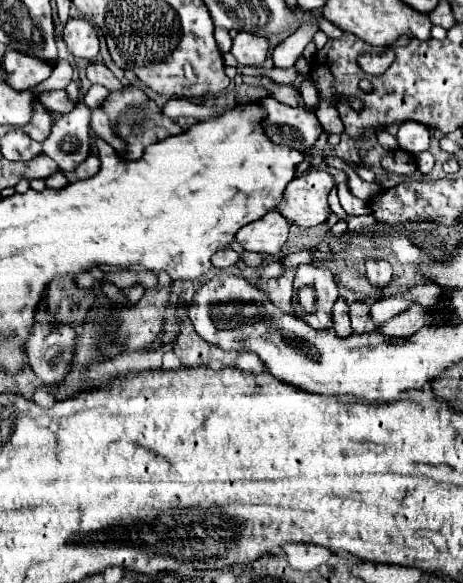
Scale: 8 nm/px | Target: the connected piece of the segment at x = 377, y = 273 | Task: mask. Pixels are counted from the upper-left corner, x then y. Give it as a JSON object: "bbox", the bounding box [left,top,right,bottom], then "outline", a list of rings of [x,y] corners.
{"bbox":[365,258,393,288],"outline":[[[369,258],[369,260],[365,262],[365,266],[367,266],[367,278],[369,278],[369,282],[371,282],[373,286],[383,288],[383,286],[389,284],[389,280],[391,280],[391,276],[393,276],[393,270],[391,270],[391,264],[389,264],[389,262]]]}

